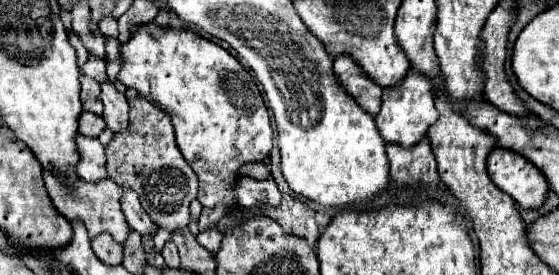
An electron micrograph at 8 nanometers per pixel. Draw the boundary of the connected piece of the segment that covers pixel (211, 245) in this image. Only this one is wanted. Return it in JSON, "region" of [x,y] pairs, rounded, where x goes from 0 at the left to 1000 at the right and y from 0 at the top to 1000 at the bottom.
{"region":[[[379,818],[379,825],[372,825],[369,840],[358,840],[358,847],[351,855],[351,876],[354,876],[361,898],[369,898],[376,920],[386,920],[386,905],[394,898],[394,876],[397,876],[397,847],[390,840],[386,818]]]}

